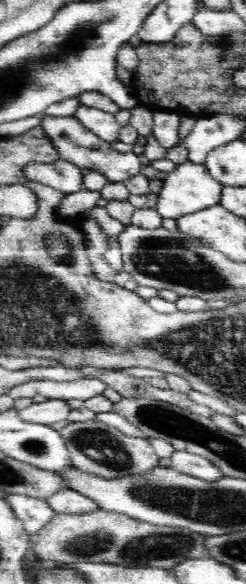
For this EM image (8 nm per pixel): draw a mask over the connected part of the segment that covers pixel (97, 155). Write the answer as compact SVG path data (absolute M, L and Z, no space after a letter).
M44 115L42 119L41 129L46 136L53 142L54 148L58 151L62 161L74 163L82 169L94 169L106 176L109 182L126 182L133 176L139 175L142 167L140 159L132 151L120 154L114 152L110 145L92 131L86 129L76 117L47 117Z

